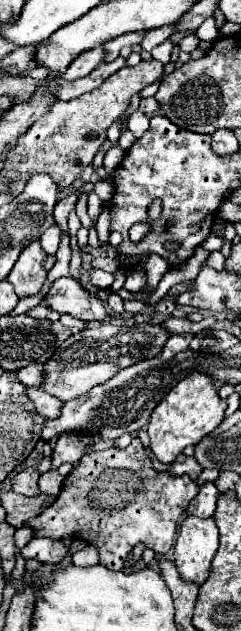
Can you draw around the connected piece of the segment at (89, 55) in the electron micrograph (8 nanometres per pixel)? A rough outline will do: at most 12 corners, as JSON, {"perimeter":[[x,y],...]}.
{"perimeter":[[103,46],[79,54],[63,76],[49,80],[77,80],[103,62]]}

